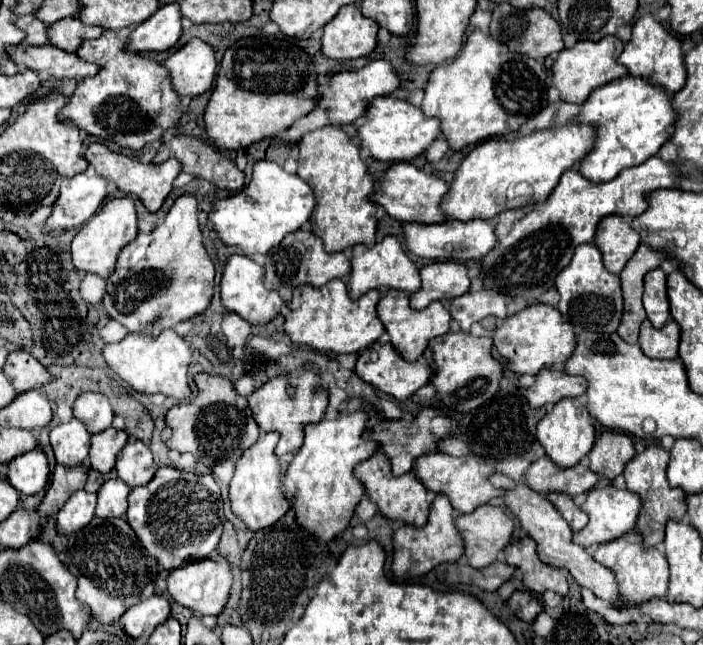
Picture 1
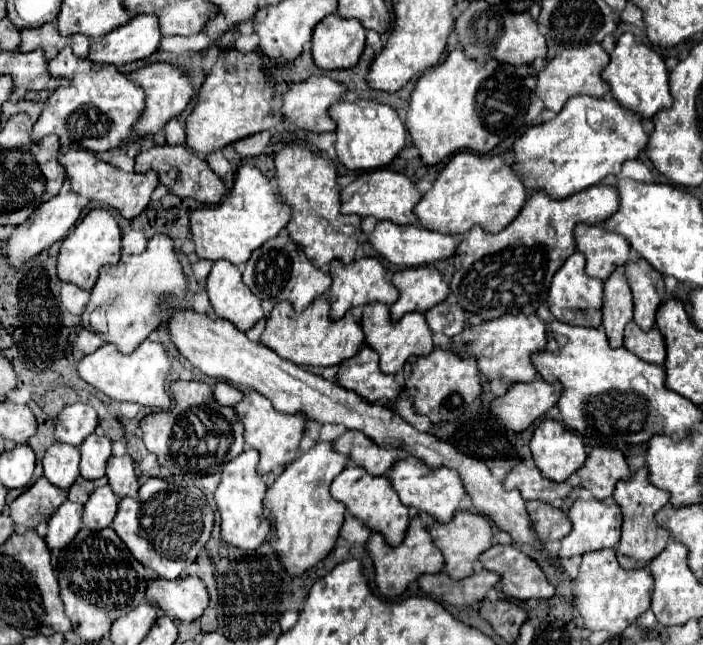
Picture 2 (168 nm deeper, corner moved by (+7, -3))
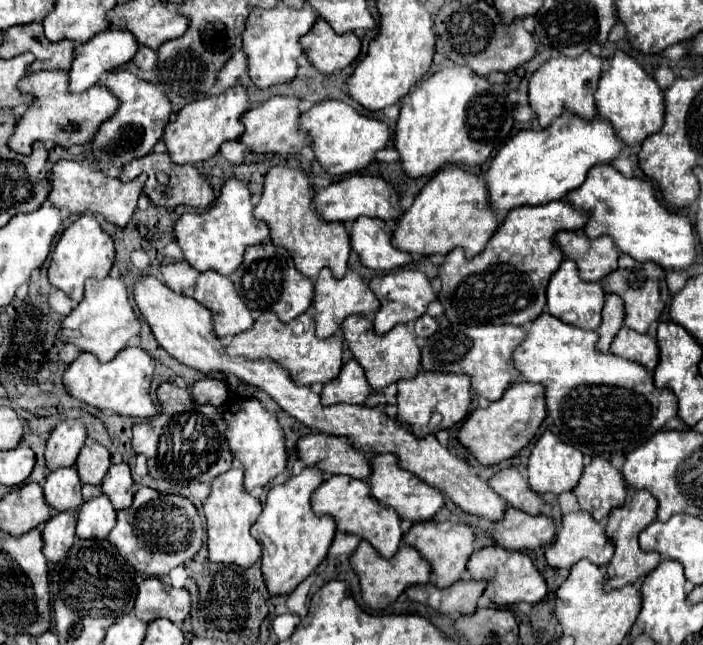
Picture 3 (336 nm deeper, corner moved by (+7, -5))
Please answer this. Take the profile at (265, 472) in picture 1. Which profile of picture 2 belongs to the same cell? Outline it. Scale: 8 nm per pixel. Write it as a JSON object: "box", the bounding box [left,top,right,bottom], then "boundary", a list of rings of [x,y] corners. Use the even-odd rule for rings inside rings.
{"box":[215,448,269,550],"boundary":[[[247,448],[243,454],[225,464],[221,472],[221,482],[215,490],[215,504],[221,514],[221,540],[241,550],[257,550],[269,534],[269,520],[263,510],[263,496],[267,486],[255,470],[257,462],[259,452]]]}

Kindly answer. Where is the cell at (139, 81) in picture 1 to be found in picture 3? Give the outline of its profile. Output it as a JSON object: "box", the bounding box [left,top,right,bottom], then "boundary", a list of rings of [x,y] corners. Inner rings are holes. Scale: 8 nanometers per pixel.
{"box":[9,70,119,154],"boundary":[[[41,70],[31,72],[19,82],[21,92],[35,94],[35,102],[27,108],[27,112],[19,118],[15,134],[9,138],[9,146],[15,152],[27,154],[31,152],[33,142],[51,142],[63,148],[73,144],[85,146],[93,140],[95,132],[99,132],[101,124],[107,122],[119,108],[119,98],[101,84],[85,92],[69,92],[69,72],[67,70]]]}

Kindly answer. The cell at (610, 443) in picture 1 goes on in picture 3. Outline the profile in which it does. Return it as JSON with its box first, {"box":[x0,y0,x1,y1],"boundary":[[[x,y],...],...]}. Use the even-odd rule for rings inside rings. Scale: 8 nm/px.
{"box":[573,456,627,520],"boundary":[[[595,456],[591,464],[585,466],[573,492],[581,504],[581,510],[589,512],[595,520],[603,520],[611,508],[625,502],[627,484],[623,474],[607,458]]]}

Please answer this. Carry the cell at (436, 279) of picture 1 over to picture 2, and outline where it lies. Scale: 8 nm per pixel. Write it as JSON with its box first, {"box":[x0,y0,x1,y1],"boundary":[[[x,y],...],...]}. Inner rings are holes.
{"box":[389,266,449,320],"boundary":[[[433,266],[399,270],[391,284],[399,290],[399,300],[389,308],[391,320],[399,320],[405,312],[425,312],[449,294],[449,284]]]}

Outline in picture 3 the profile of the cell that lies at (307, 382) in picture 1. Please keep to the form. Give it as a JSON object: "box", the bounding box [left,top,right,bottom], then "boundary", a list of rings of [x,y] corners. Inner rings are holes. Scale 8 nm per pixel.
{"box":[223,398,287,490],"boundary":[[[247,398],[241,402],[233,402],[223,410],[223,420],[227,424],[227,442],[233,450],[235,458],[241,460],[245,468],[245,490],[253,490],[255,486],[269,484],[271,478],[277,474],[283,474],[287,466],[287,446],[285,446],[285,434],[283,428],[273,412],[269,412],[261,400]]]}

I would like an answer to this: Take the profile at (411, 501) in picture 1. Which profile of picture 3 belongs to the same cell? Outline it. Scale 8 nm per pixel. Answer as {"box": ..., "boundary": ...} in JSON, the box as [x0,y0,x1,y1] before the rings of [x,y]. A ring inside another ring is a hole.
{"box":[313,474,403,558],"boundary":[[[335,474],[331,478],[327,478],[319,490],[313,492],[313,510],[321,516],[321,514],[329,514],[333,516],[337,530],[339,532],[349,532],[349,534],[357,534],[359,538],[367,540],[383,558],[391,558],[403,538],[403,532],[399,528],[399,516],[393,508],[385,508],[381,506],[373,496],[371,496],[371,488],[367,480],[355,480],[343,474]]]}

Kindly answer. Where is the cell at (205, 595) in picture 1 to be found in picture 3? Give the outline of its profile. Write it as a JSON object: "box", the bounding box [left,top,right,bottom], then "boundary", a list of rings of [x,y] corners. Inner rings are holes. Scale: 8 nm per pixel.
{"box":[135,578,191,624],"boundary":[[[147,578],[139,584],[135,614],[143,622],[157,618],[169,618],[173,624],[181,624],[191,610],[191,594],[185,588],[167,586],[159,578]]]}

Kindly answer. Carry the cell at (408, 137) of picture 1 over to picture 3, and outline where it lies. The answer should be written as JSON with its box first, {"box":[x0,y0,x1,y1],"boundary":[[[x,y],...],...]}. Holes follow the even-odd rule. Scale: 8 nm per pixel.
{"box":[301,100,391,176],"boundary":[[[327,100],[307,110],[301,118],[301,128],[305,128],[313,136],[317,160],[331,176],[353,174],[367,168],[371,162],[375,162],[375,154],[387,148],[391,138],[391,130],[385,122],[363,116],[349,104],[337,100]]]}

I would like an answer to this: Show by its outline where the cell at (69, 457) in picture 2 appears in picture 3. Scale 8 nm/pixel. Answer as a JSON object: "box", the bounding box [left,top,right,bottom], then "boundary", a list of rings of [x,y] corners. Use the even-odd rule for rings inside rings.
{"box":[45,466,81,512],"boundary":[[[73,466],[57,468],[55,472],[49,472],[45,478],[45,498],[55,512],[75,510],[81,506],[81,480]]]}

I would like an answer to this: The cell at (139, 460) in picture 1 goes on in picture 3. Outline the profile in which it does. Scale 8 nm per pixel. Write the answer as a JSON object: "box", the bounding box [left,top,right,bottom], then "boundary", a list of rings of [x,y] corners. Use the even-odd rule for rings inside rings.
{"box":[103,462,133,510],"boundary":[[[127,462],[111,464],[107,476],[103,478],[103,494],[109,496],[115,510],[129,508],[133,502],[133,480]]]}

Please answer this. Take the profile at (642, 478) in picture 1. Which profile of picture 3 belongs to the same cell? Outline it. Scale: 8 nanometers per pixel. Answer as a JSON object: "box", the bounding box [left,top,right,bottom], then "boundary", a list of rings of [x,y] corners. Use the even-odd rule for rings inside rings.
{"box":[605,490,661,590],"boundary":[[[637,490],[631,498],[627,498],[627,502],[619,508],[613,508],[613,512],[609,514],[607,520],[607,534],[613,538],[615,542],[615,556],[611,558],[611,562],[607,564],[607,574],[605,574],[605,588],[613,590],[613,588],[623,588],[625,584],[635,584],[639,578],[647,576],[661,560],[661,554],[651,550],[645,552],[639,546],[639,532],[643,528],[647,528],[651,522],[655,522],[657,518],[657,498],[651,492],[645,490]]]}

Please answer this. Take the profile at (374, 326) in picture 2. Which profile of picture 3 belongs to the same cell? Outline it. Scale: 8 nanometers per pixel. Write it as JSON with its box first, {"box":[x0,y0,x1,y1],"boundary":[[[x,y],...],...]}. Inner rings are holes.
{"box":[341,314,421,390],"boundary":[[[353,314],[353,316],[345,318],[341,330],[343,330],[343,338],[345,338],[349,350],[353,352],[353,358],[359,360],[359,364],[363,364],[367,382],[371,384],[373,390],[385,388],[401,378],[409,378],[419,372],[421,350],[415,342],[415,334],[407,328],[407,324],[399,324],[387,334],[375,334],[373,322],[367,316]]]}

